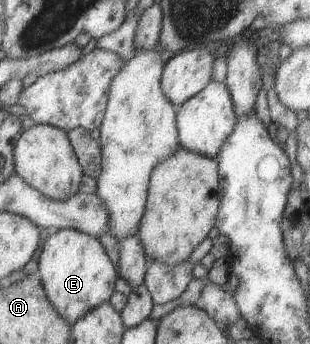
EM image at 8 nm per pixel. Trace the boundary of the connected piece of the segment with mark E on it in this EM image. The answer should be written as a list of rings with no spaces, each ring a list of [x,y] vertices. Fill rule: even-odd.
[[[60,228],[57,233],[44,236],[38,249],[37,272],[40,284],[54,310],[71,327],[91,308],[105,303],[115,291],[116,269],[109,261],[98,238],[80,231]]]

